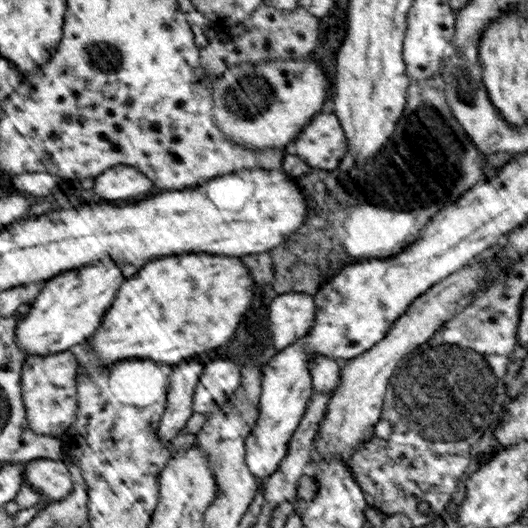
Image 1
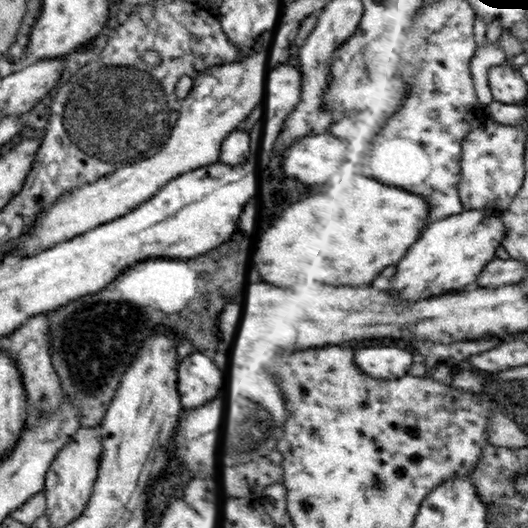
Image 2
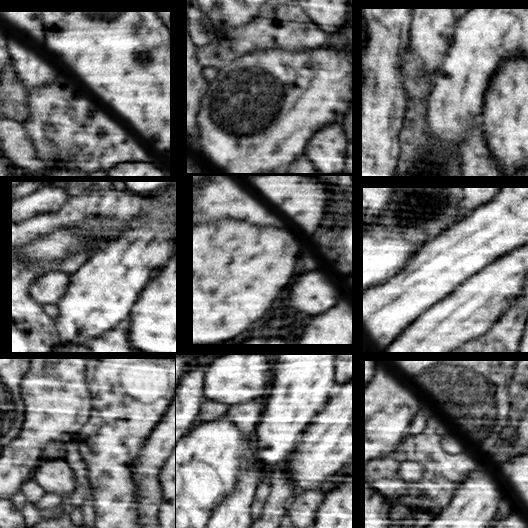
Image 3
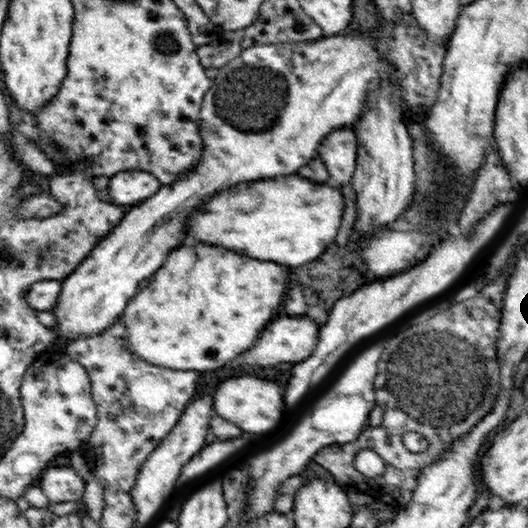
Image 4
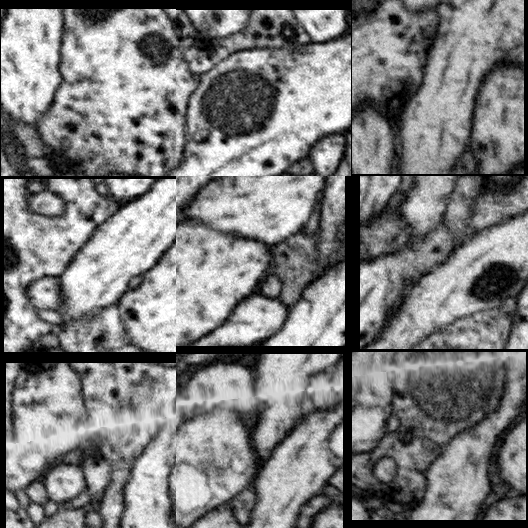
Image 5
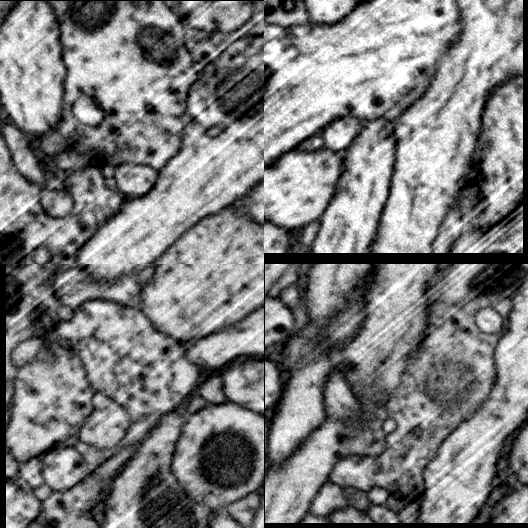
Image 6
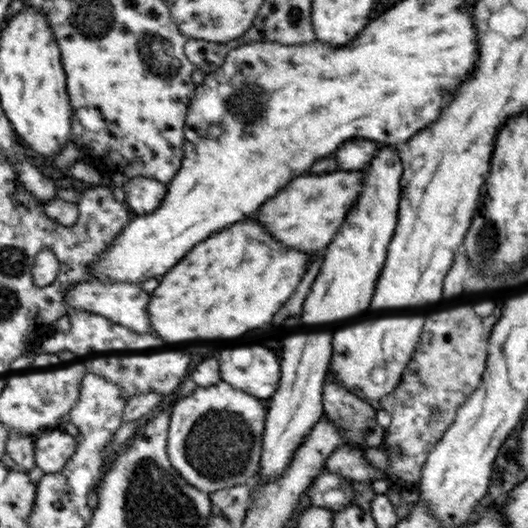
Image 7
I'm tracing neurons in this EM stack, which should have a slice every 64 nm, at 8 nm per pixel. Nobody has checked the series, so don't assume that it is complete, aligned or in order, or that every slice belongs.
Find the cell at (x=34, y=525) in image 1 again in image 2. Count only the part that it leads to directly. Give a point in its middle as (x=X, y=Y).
(x=491, y=54)

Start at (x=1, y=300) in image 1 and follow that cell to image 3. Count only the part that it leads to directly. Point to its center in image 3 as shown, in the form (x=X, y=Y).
(x=49, y=289)

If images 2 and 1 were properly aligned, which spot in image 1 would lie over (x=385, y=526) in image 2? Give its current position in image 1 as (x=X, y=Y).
(x=92, y=22)

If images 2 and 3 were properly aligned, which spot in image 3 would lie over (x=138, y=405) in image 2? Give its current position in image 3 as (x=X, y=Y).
(x=378, y=126)

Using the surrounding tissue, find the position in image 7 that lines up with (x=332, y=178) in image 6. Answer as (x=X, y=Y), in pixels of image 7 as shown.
(x=340, y=202)

